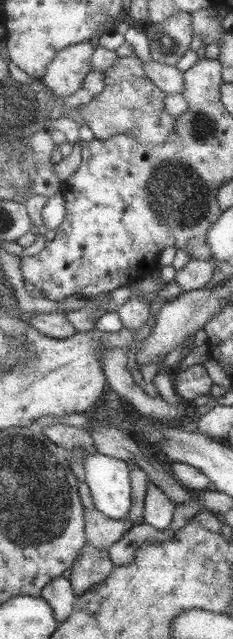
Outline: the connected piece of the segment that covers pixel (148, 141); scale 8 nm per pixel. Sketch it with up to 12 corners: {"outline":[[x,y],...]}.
{"outline":[[136,55],[118,57],[79,113],[94,139],[146,147],[176,122]]}

